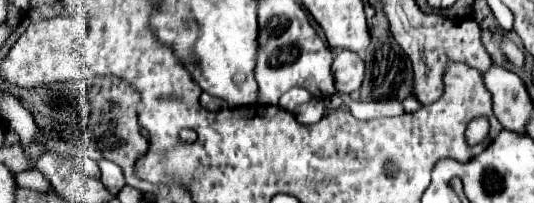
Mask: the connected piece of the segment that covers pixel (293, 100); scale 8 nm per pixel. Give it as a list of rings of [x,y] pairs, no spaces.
[[[295,88],[297,88],[297,90],[289,90],[289,94],[283,94],[283,98],[281,98],[281,106],[283,106],[285,110],[289,110],[289,112],[293,112],[299,104],[305,104],[305,102],[311,98],[311,94],[304,88]]]

